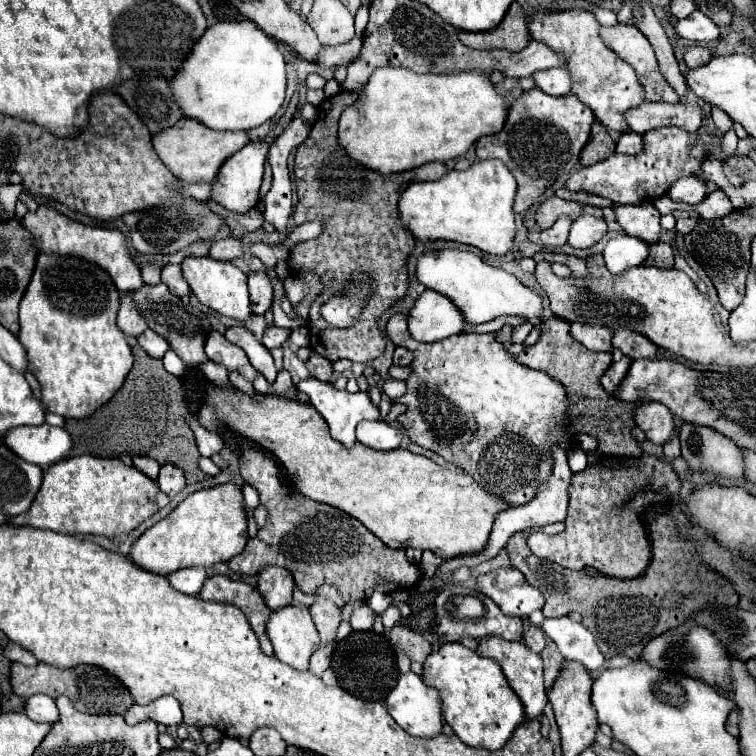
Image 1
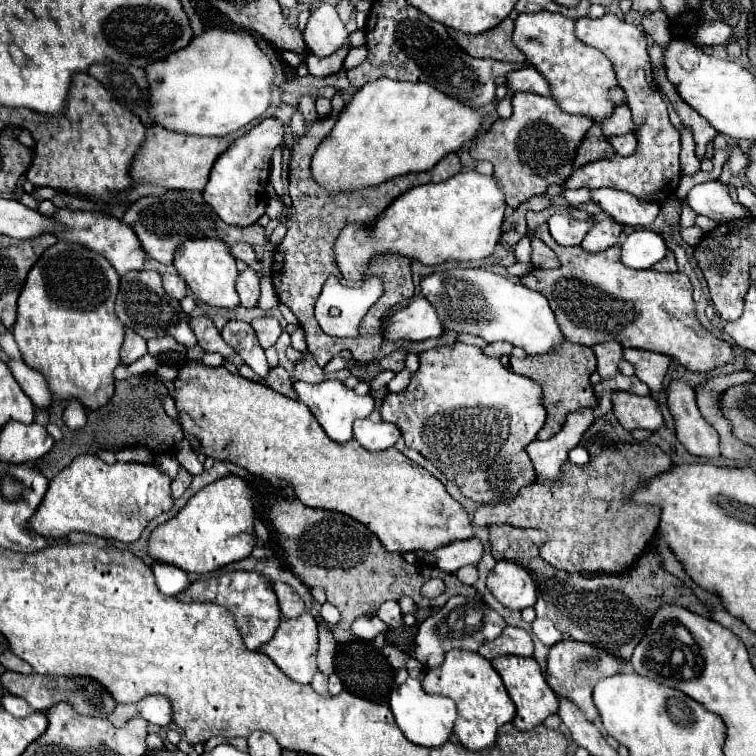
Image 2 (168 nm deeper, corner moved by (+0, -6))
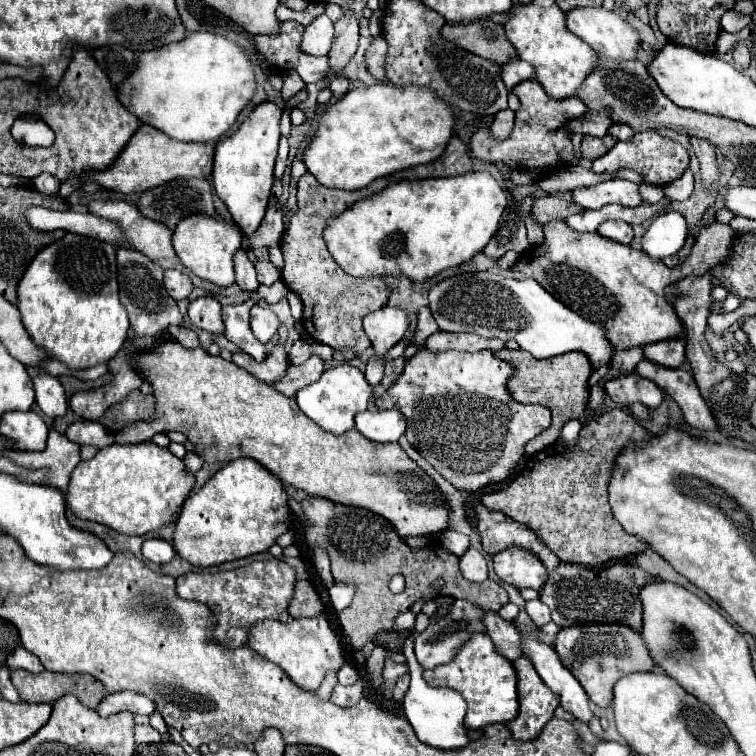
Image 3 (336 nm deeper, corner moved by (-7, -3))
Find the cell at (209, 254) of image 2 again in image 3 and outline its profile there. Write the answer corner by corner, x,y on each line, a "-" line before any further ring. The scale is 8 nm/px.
195,215
195,219
183,219
173,233
173,247
181,263
197,277
215,283
217,287
231,287
235,283
233,273
233,257
241,249
243,235
239,227
223,221
223,219
203,219

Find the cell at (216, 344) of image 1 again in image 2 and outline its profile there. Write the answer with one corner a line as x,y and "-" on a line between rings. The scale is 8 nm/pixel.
198,316
198,318
190,318
188,320
194,334
196,334
196,340
198,344
206,350
206,352
218,352
222,354
224,358
232,356
236,350
232,350
232,346
228,346
224,340
222,340
221,333
216,330
214,322
208,318
208,316

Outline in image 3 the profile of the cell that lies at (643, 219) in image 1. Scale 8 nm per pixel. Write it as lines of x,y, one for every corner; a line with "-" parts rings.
609,179
593,187
575,189
573,201
585,209
601,209
611,203
621,203
625,207
639,207
643,203
639,195
639,185
625,179

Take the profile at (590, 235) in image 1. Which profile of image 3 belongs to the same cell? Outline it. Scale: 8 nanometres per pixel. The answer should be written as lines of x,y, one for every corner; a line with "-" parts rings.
605,221
605,223
601,223
597,233
601,237
605,237
605,239
611,239
611,241
617,241
617,243
625,243
625,245
629,245
631,239
633,239
633,229
625,221

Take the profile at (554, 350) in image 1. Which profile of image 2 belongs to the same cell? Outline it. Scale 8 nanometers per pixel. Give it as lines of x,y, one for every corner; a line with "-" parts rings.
564,342
556,352
546,354
546,356
526,356
526,358
514,358
514,356
502,356
500,362
504,368
522,374
526,378
532,378
534,382
540,384
542,388
542,402
546,404
546,424
538,432
538,440
548,440
554,434
558,434
566,422
566,416
574,410
582,408
594,408
596,406
596,396
592,392
590,384
590,374
596,370
596,358
594,352
588,346

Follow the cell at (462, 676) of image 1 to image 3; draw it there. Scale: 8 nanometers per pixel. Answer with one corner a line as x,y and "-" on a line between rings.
475,633
465,647
453,657
451,663
439,665
435,669
425,671
425,681
431,687
451,687
463,695
467,701
465,727
467,729
485,729
493,723
507,723
515,719
519,703
517,703
517,673
511,661
505,661
493,647
491,639
485,633

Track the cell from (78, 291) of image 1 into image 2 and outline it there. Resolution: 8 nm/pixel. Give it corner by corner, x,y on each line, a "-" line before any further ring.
58,240
50,246
28,272
24,290
18,298
18,320
12,328
16,344
24,362
42,372
48,380
54,400
80,400
86,408
104,406
114,394
114,368
120,364
120,346
124,340
124,324
120,324
114,312
114,300
118,294
120,276
112,264
94,250
76,242

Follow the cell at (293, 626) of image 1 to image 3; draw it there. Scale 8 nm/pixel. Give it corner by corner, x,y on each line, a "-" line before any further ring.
321,615
311,619
289,617
287,623
269,621
269,619
263,623
255,623
255,627
251,629
251,641
247,645
255,649
261,657
279,665
299,687
307,691
317,691
325,673
337,671
345,663
339,639
329,627
327,619

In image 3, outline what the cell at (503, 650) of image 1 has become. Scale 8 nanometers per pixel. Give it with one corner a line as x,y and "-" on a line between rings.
519,657
513,661
517,671
517,695
519,695
519,715
507,723
515,739
529,741
535,739
545,723
553,717
559,705
559,695
553,693
543,679
537,675
529,657

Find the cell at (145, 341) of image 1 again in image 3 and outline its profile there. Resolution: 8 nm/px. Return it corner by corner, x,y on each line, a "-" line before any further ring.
171,327
169,329
171,331
171,335
181,343
181,345
185,345
185,347
197,347
197,335
195,335
195,331
189,331
187,327

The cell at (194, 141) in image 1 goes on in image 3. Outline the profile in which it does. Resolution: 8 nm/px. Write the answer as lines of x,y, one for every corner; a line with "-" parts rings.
141,125
141,129
131,137
129,147
123,155
119,155
119,161
115,161
107,171
89,175
89,179
119,193
143,193
173,179
209,179
213,171
213,157
215,147
211,143
183,143
151,125

